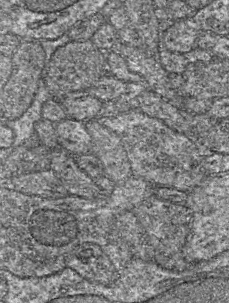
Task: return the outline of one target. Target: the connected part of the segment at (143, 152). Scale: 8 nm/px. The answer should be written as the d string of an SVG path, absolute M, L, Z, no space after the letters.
M139 109L97 119L102 126L113 131L121 139L133 176L140 177L153 186L170 187L186 193L199 186L207 177L201 166L205 154L203 149L161 120L150 117Z

